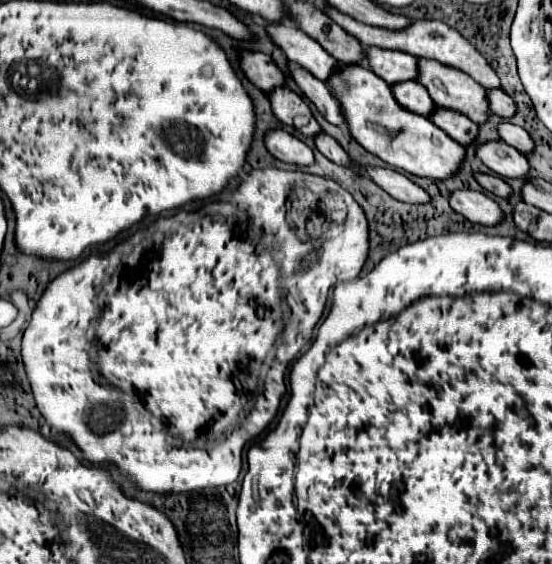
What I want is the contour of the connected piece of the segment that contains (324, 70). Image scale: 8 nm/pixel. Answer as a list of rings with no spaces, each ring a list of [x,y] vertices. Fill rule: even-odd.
[[[287,20],[285,24],[269,24],[267,32],[273,42],[283,48],[289,62],[305,68],[325,84],[329,82],[329,76],[333,76],[333,72],[341,66],[331,54],[321,48],[321,44],[309,38],[291,20]]]

